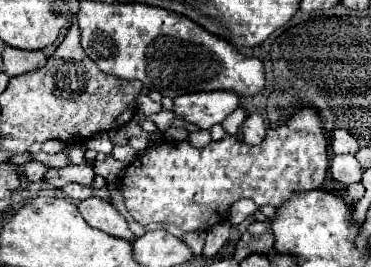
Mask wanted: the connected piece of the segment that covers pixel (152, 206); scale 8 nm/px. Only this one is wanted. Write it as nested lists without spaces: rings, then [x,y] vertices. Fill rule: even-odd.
[[[302,106],[284,124],[269,128],[266,140],[258,146],[248,146],[232,136],[226,136],[222,142],[210,142],[204,148],[194,148],[186,140],[178,144],[152,144],[128,166],[126,184],[122,186],[122,192],[126,208],[138,224],[148,226],[152,222],[168,222],[180,226],[186,232],[194,232],[208,230],[214,224],[226,220],[228,208],[240,198],[250,198],[258,206],[270,204],[278,208],[296,192],[310,192],[320,188],[328,169],[328,136],[322,126],[320,114],[314,112],[314,108],[310,106]]]

